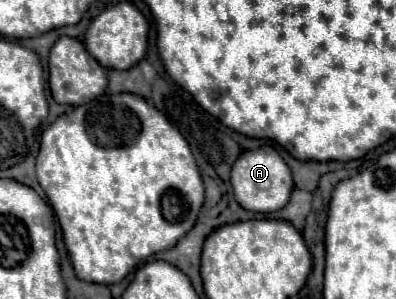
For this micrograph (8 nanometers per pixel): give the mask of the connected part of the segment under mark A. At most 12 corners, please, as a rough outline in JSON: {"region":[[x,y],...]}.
{"region":[[273,146],[231,168],[235,200],[251,212],[289,202],[291,170]]}

